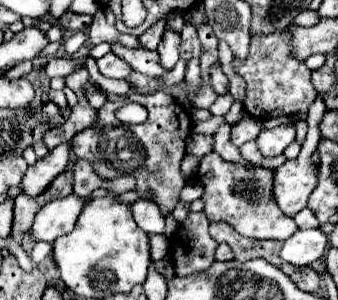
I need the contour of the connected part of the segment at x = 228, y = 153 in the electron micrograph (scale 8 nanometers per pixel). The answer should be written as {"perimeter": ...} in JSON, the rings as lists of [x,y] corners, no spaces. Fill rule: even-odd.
{"perimeter":[[[222,124],[212,138],[214,138],[214,150],[216,150],[224,160],[232,160],[232,162],[238,162],[238,164],[250,164],[248,160],[244,160],[244,158],[240,156],[238,148],[230,142],[230,124]]]}

